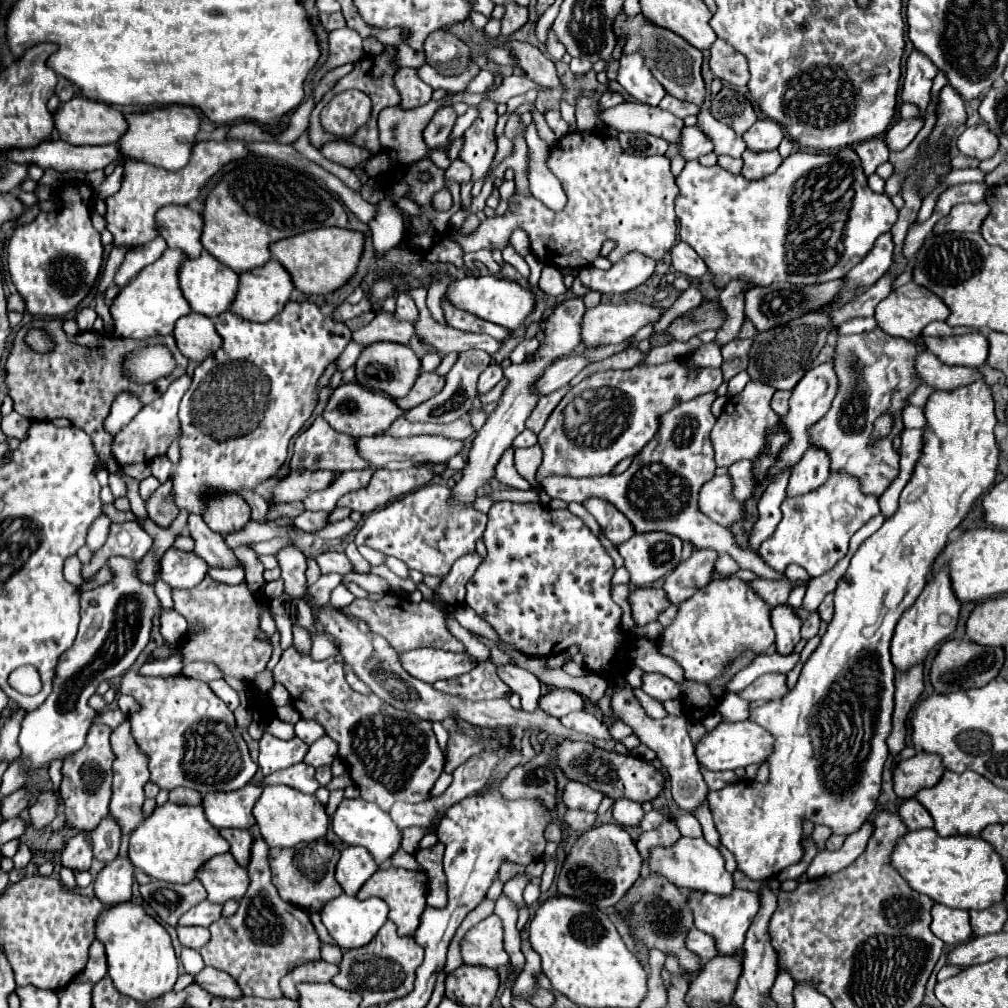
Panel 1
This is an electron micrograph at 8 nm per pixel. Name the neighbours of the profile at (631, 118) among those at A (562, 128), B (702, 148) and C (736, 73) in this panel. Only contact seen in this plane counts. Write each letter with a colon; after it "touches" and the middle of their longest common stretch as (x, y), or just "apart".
A: apart
B: touches (680, 137)
C: apart

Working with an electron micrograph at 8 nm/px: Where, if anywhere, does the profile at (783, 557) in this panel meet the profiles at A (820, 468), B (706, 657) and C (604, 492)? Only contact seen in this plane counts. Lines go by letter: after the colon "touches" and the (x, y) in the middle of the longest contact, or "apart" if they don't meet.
A: touches (812, 490)
B: apart
C: touches (767, 565)

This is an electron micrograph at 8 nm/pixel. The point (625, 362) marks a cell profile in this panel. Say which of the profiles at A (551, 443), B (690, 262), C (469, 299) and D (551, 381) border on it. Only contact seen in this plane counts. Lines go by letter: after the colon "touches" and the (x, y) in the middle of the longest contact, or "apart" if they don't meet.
A: touches (605, 370)
B: apart
C: apart
D: touches (577, 374)

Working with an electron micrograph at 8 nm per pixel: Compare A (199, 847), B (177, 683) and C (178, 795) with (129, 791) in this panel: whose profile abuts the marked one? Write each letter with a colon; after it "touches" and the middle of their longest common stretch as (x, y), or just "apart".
A: touches (139, 825)
B: touches (139, 748)
C: apart

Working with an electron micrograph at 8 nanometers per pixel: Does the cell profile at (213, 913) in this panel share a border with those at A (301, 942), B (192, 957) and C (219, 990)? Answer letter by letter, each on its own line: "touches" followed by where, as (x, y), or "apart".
A: touches (215, 920)
B: apart
C: apart

